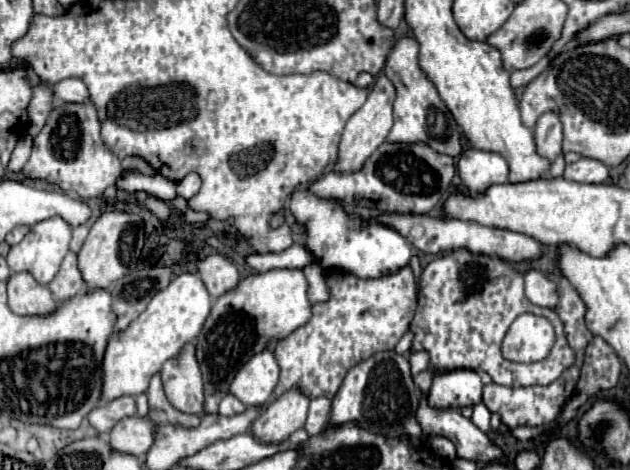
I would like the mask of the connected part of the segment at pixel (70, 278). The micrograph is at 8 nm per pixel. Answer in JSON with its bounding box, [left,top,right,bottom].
[49,253,85,303]

